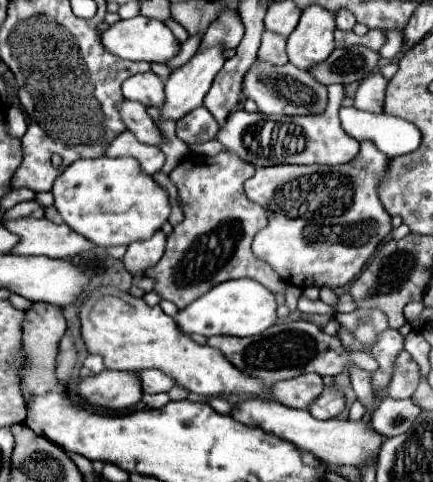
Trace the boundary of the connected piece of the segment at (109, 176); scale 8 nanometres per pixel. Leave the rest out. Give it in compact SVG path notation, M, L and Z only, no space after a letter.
M98 157L78 159L56 179L54 205L68 227L100 247L130 245L152 237L172 213L170 197L150 175L140 171L136 159Z

